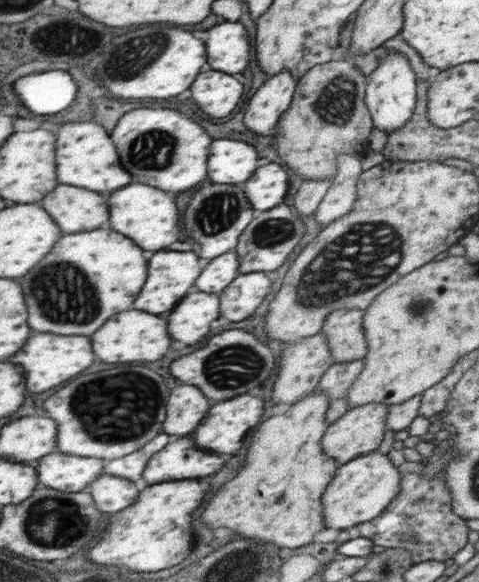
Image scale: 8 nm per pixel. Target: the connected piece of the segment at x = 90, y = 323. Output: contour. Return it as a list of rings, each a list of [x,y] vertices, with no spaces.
[[[113,229],[65,235],[61,245],[57,245],[57,249],[45,257],[41,267],[29,273],[29,281],[35,281],[35,277],[41,275],[49,287],[55,277],[61,291],[27,291],[27,277],[21,279],[21,285],[25,285],[25,297],[29,301],[29,325],[43,333],[93,335],[109,321],[107,317],[131,309],[147,281],[147,273],[149,263],[143,249],[135,245],[133,239]]]

